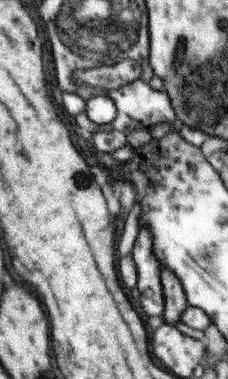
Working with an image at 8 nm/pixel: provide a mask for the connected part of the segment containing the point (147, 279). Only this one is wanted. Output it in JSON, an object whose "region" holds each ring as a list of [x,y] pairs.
{"region":[[[146,224],[138,226],[138,236],[132,248],[132,260],[136,264],[136,288],[140,292],[140,306],[148,316],[160,316],[164,312],[164,290],[160,278],[160,264],[154,258],[154,238]]]}

